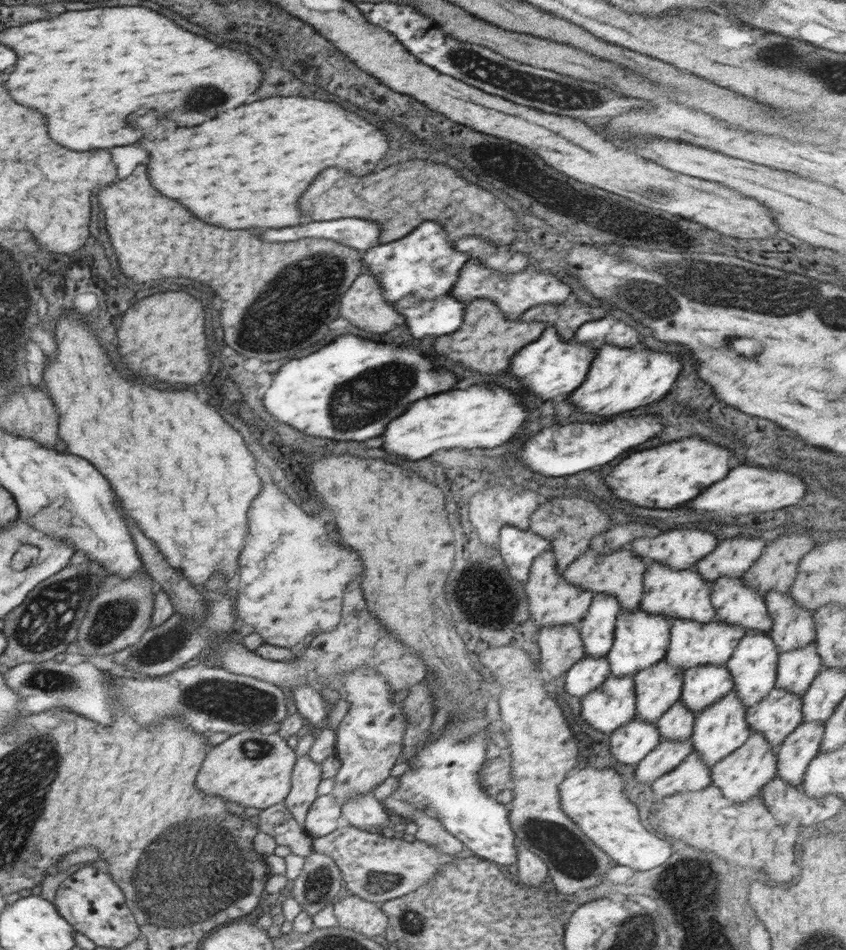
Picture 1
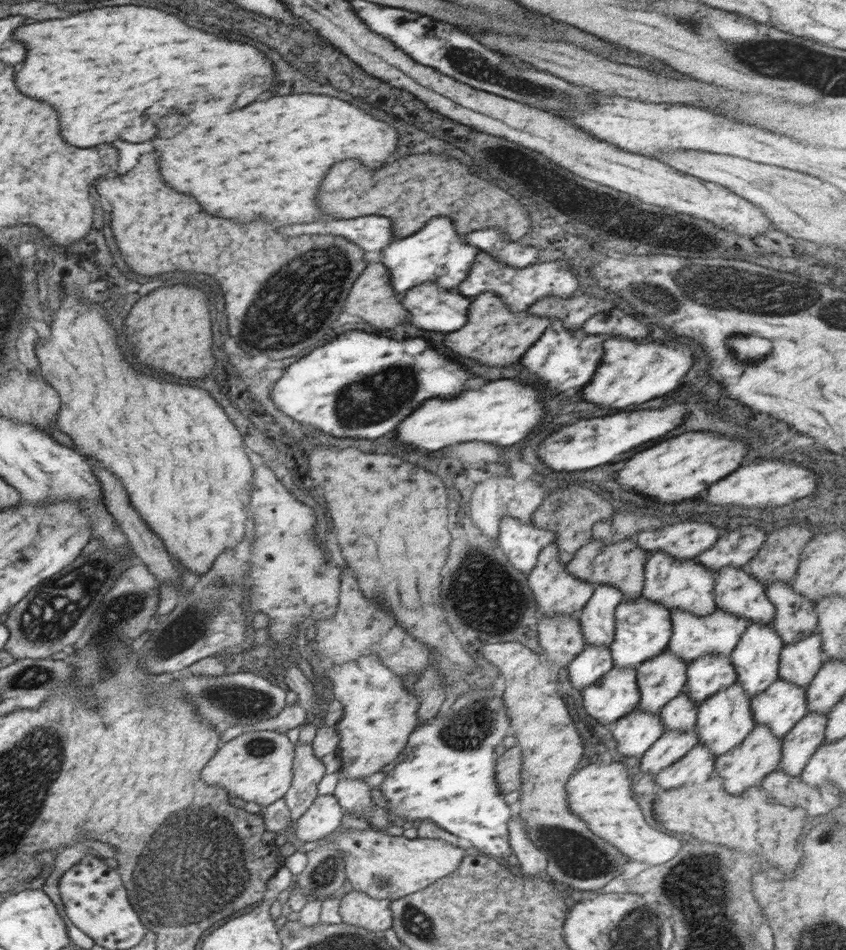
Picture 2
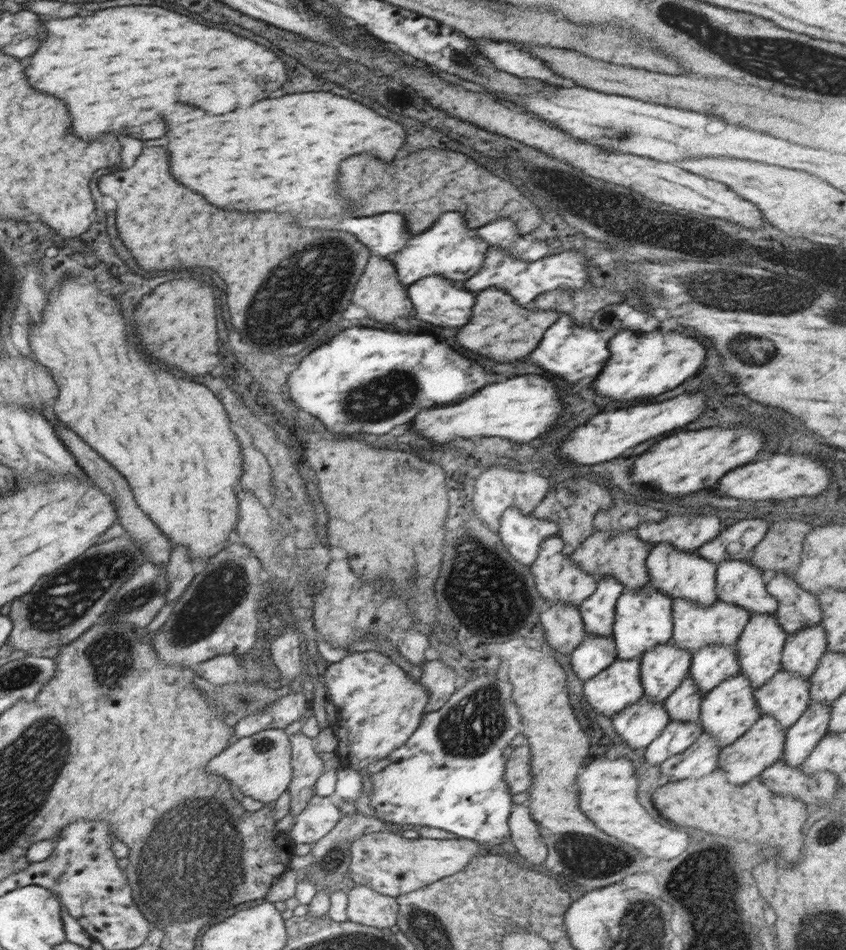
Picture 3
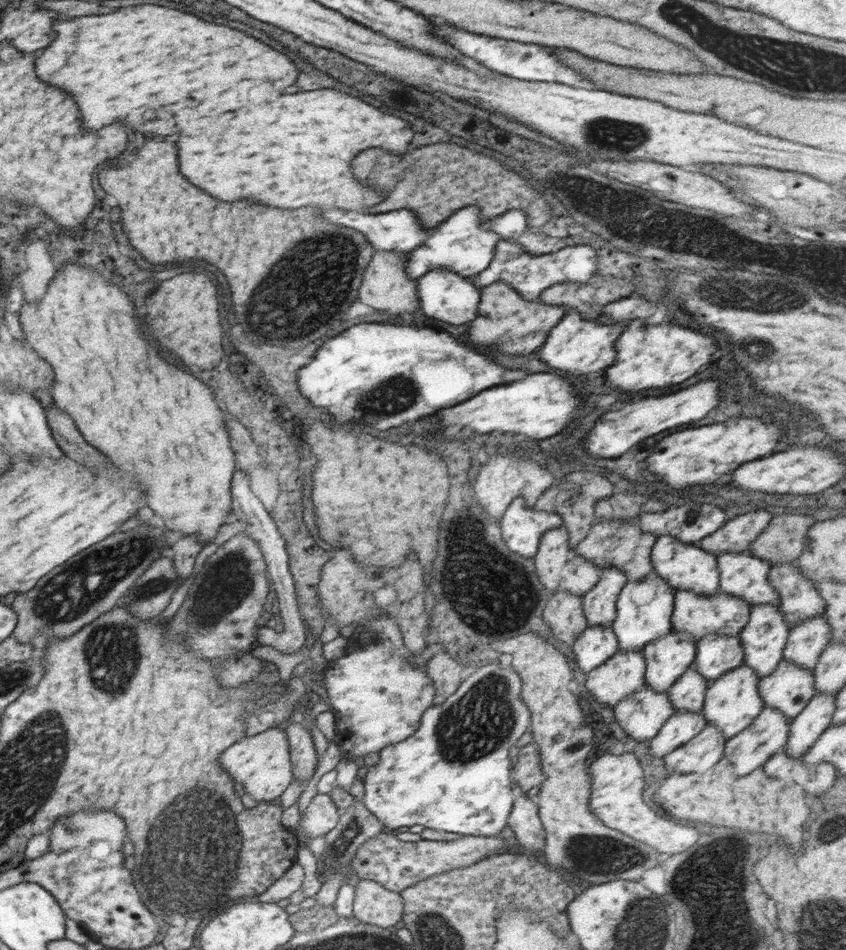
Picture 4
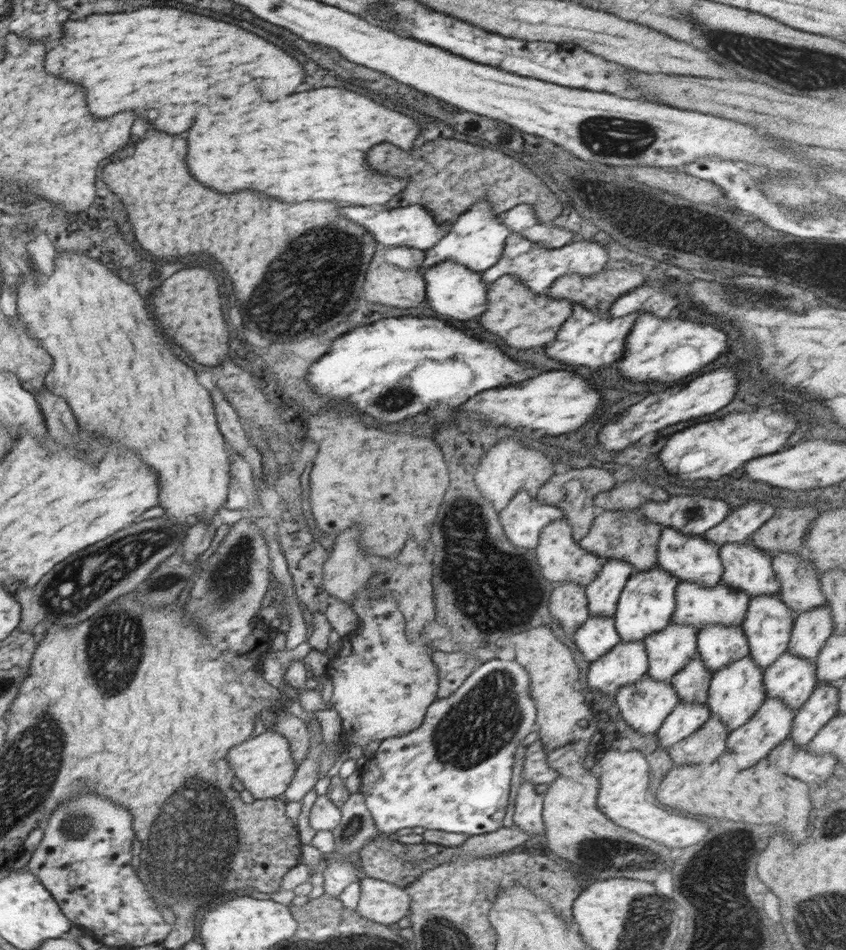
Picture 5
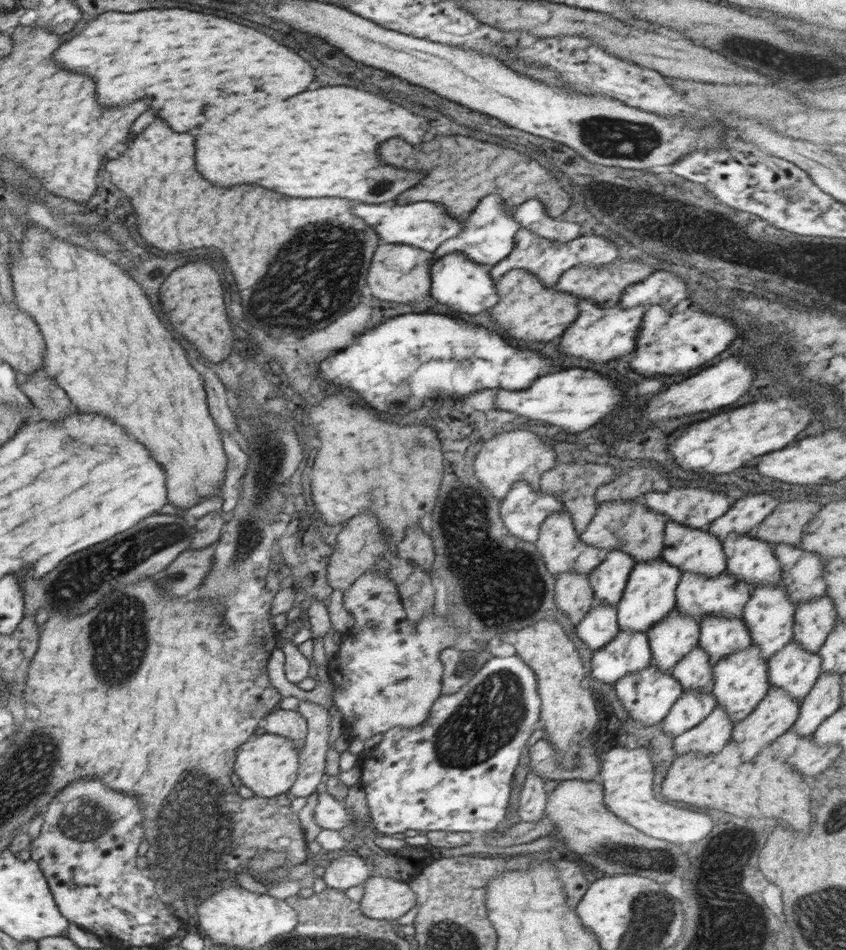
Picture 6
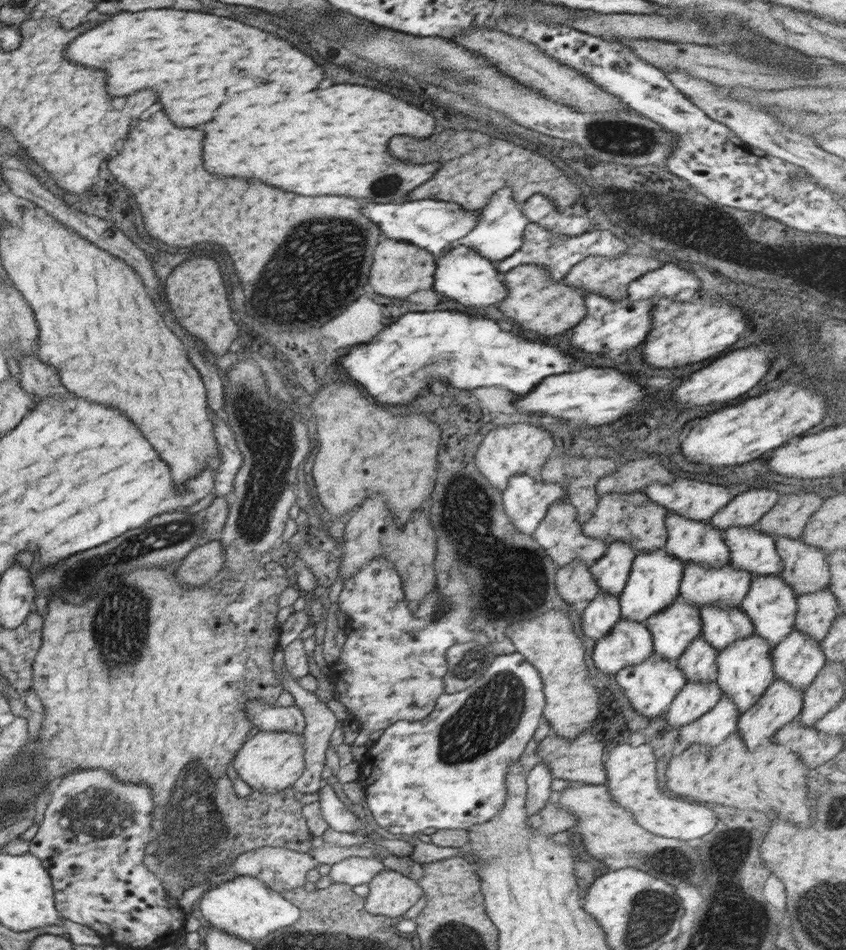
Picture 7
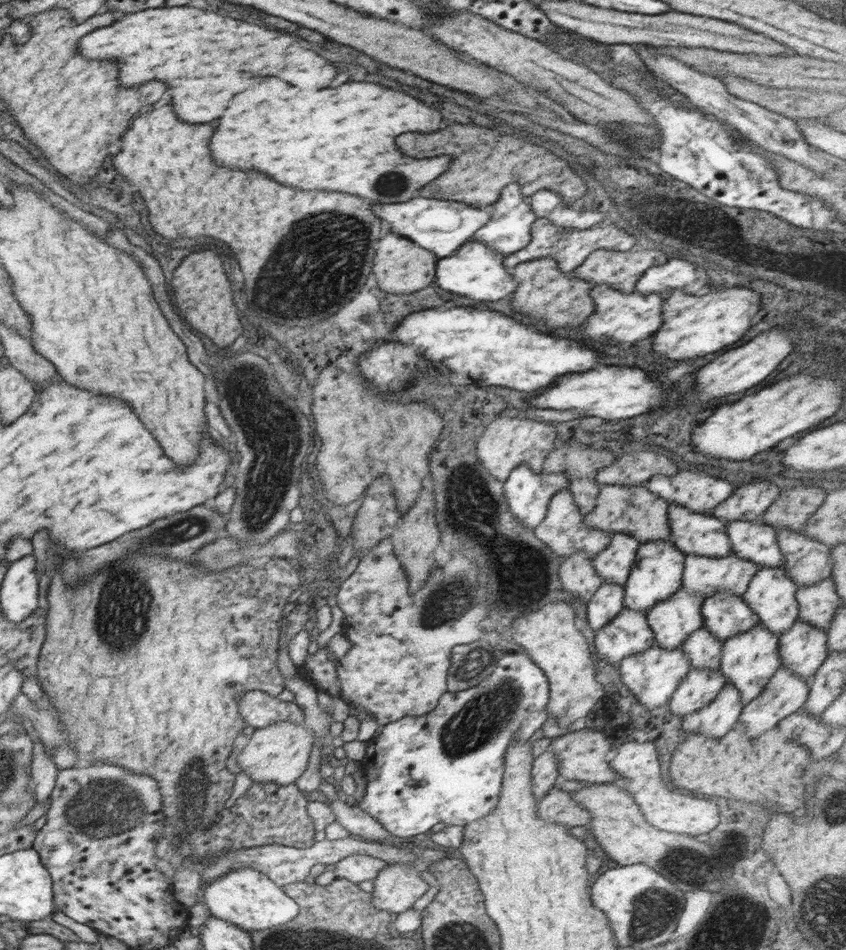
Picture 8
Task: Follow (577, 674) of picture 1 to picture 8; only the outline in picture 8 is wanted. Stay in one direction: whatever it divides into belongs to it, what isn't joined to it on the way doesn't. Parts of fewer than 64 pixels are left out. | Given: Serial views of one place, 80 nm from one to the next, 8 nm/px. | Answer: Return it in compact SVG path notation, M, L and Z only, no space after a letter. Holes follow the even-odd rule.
M603 582L600 589L592 596L586 606L586 623L596 633L610 623L624 604L625 584L610 584Z

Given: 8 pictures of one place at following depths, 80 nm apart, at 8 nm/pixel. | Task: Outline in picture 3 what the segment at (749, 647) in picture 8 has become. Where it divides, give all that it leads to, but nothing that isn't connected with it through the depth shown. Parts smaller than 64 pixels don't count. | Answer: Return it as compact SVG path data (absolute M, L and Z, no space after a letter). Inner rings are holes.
M739 672L736 676L731 676L716 688L704 694L699 722L702 724L704 732L712 735L720 749L736 742L742 735L750 731L750 728L761 717L753 692L754 688L751 687L747 676Z

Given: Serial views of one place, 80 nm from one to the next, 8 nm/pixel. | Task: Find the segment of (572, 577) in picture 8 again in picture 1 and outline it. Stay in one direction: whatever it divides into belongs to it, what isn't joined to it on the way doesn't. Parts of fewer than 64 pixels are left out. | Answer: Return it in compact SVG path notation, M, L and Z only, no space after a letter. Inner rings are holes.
M575 626L540 628L537 644L542 656L542 667L550 681L568 672L585 656L584 644Z

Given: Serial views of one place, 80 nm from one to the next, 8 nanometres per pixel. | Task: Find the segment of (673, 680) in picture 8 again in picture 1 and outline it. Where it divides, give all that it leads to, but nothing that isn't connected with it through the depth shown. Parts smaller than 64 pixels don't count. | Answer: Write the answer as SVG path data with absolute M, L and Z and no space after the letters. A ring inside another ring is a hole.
M635 717L612 733L610 752L622 764L637 765L660 741L660 733L654 723L644 723Z

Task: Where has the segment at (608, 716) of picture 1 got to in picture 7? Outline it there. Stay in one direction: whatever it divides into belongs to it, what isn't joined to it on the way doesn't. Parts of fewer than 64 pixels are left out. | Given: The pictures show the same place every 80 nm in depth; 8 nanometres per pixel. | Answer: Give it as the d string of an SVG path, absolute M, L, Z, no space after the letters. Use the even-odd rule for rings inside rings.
M620 618L591 652L592 665L602 674L614 674L627 666L642 665L654 654L653 638L645 624Z

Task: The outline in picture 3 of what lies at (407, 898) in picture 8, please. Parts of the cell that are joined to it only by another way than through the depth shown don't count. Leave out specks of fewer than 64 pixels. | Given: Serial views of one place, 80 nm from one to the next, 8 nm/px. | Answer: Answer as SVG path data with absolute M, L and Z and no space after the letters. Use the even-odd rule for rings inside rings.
M365 884L347 890L347 895L347 922L379 930L389 930L397 924L399 904L396 897L384 896Z

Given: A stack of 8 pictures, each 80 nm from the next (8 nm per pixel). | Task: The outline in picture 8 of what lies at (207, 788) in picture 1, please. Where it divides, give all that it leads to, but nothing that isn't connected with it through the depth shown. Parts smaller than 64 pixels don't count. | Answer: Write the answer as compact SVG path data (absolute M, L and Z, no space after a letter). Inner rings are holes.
M282 721L256 729L236 760L242 766L241 771L246 772L254 783L286 786L295 783L307 769L313 742L313 732L304 724Z

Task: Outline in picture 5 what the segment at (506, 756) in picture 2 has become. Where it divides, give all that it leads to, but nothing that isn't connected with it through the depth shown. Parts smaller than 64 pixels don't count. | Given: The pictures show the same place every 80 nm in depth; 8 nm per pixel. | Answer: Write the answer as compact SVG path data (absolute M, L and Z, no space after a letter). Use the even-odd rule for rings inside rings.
M541 740L534 741L526 747L522 764L522 778L532 784L546 784L552 782L559 774L549 767L546 760L546 751Z

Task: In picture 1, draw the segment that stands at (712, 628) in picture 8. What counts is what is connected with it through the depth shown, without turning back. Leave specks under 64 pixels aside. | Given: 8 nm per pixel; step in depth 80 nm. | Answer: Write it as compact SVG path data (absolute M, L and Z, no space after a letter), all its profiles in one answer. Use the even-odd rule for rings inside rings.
M704 665L683 672L681 701L685 708L698 715L735 688L726 665Z

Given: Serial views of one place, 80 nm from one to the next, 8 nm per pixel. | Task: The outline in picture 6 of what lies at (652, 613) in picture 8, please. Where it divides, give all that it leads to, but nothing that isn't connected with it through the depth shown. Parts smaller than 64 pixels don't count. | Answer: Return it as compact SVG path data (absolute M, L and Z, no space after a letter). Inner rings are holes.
M674 608L666 619L645 632L652 651L651 664L656 665L660 672L671 672L699 645L699 630L698 622Z

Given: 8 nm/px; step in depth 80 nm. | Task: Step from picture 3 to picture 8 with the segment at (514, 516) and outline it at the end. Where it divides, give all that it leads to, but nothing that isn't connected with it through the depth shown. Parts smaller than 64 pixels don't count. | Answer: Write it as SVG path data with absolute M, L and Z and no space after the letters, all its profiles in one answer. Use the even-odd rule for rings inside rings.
M520 464L503 484L507 508L524 526L535 529L544 520L552 497L569 486L565 472L533 472Z

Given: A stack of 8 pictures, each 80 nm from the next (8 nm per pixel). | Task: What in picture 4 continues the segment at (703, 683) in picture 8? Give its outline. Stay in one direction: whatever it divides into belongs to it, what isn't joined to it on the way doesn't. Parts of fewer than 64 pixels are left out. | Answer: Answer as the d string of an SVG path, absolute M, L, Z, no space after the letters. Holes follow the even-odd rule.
M702 710L698 712L675 712L658 735L650 742L650 754L656 758L664 758L673 750L690 742L692 738L704 731L707 726Z

